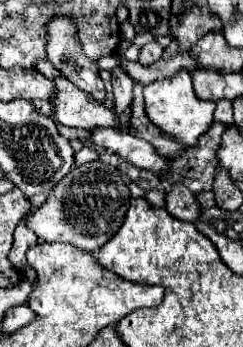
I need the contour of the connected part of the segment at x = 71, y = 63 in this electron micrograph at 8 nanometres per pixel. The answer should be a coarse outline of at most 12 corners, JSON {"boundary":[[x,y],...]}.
{"boundary":[[66,16],[46,24],[48,62],[82,92],[106,100],[96,62]]}

